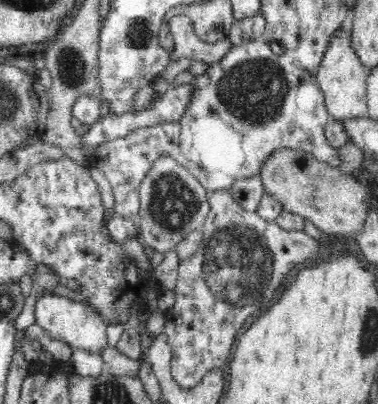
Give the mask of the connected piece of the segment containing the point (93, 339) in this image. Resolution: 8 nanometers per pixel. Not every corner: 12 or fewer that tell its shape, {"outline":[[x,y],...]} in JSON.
{"outline":[[49,293],[35,323],[52,340],[100,353],[106,324],[89,304]]}

